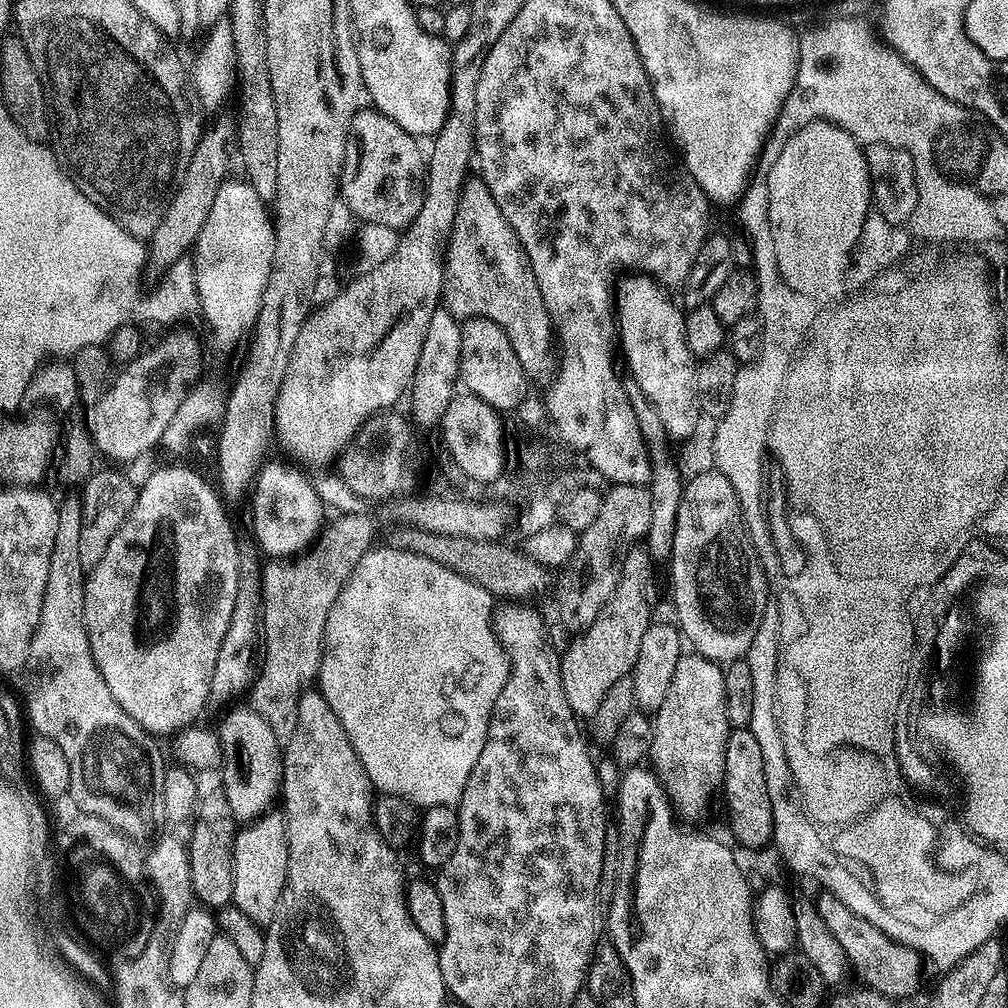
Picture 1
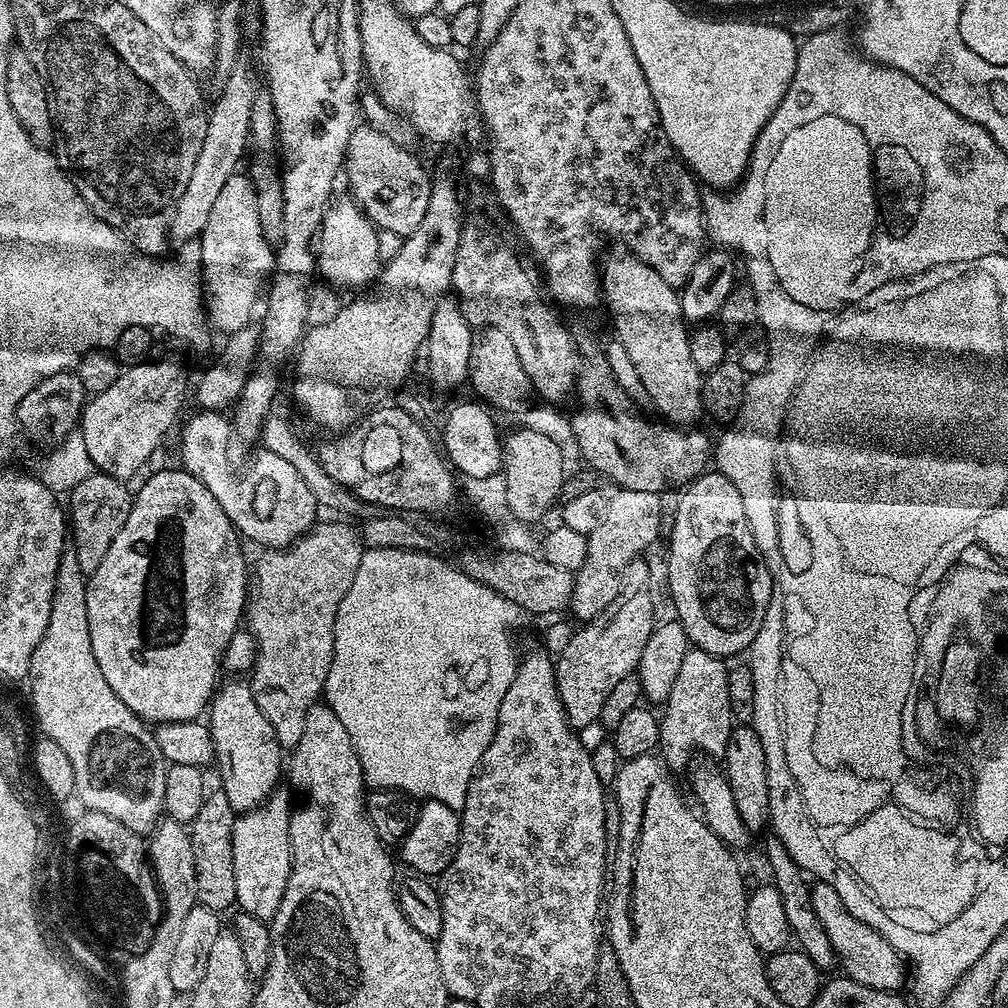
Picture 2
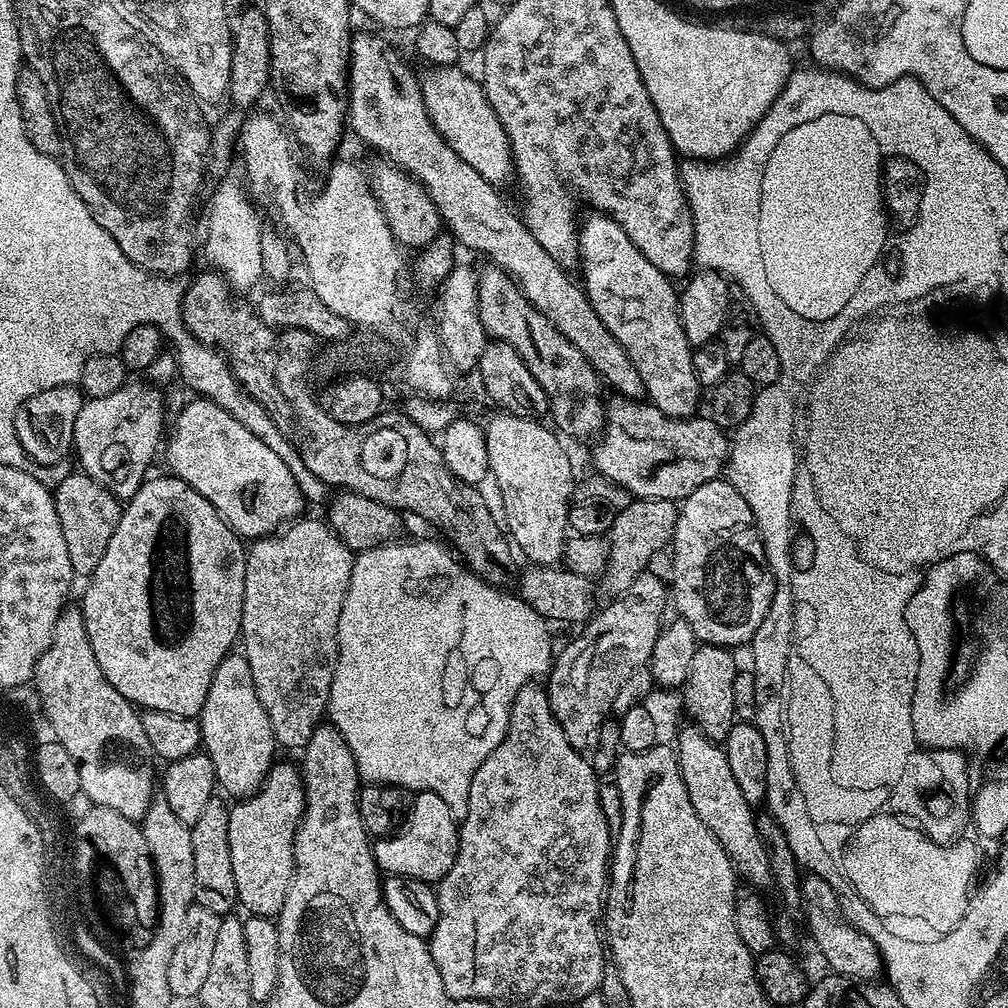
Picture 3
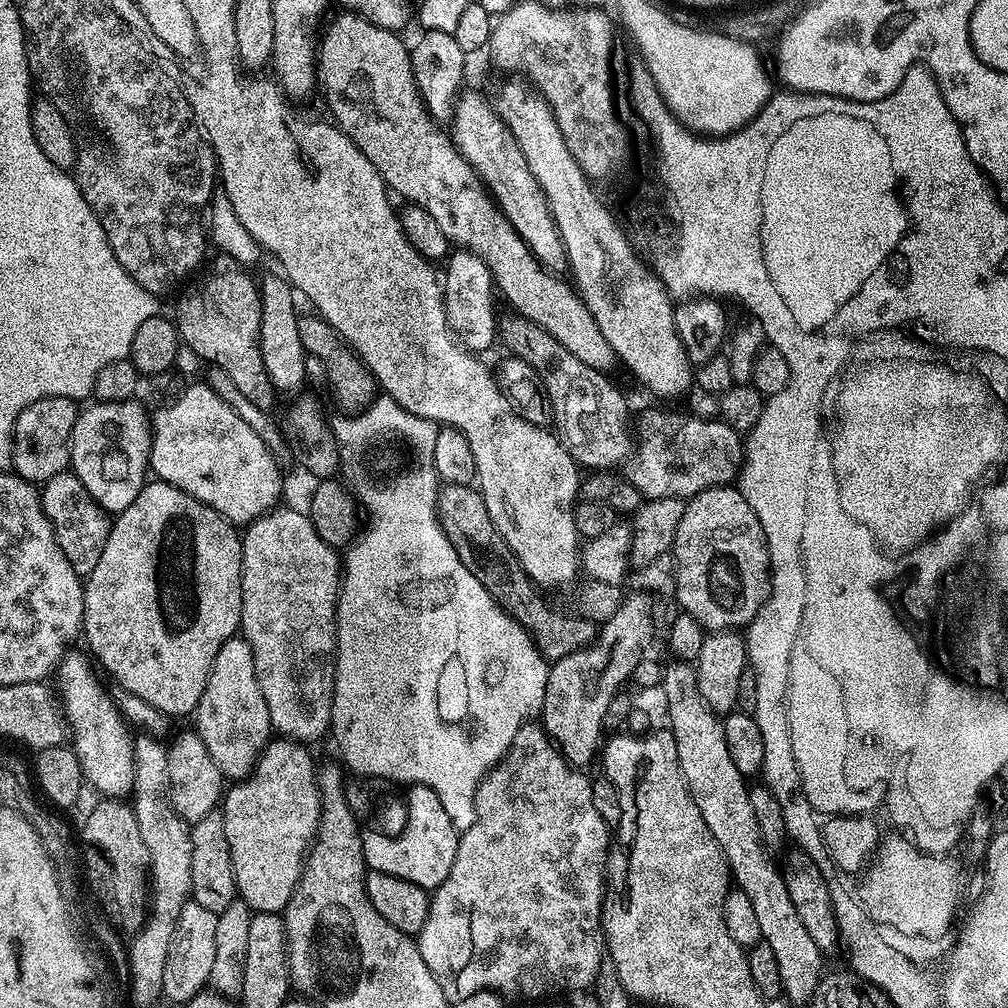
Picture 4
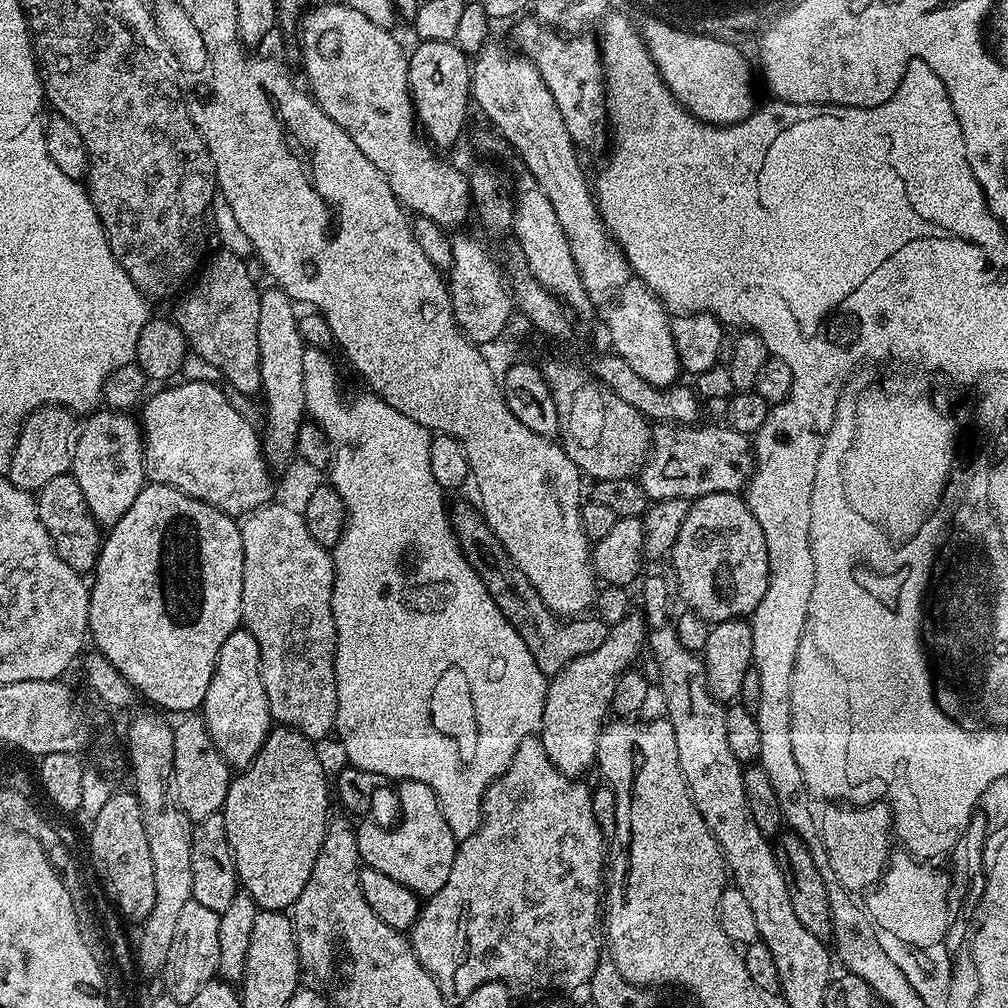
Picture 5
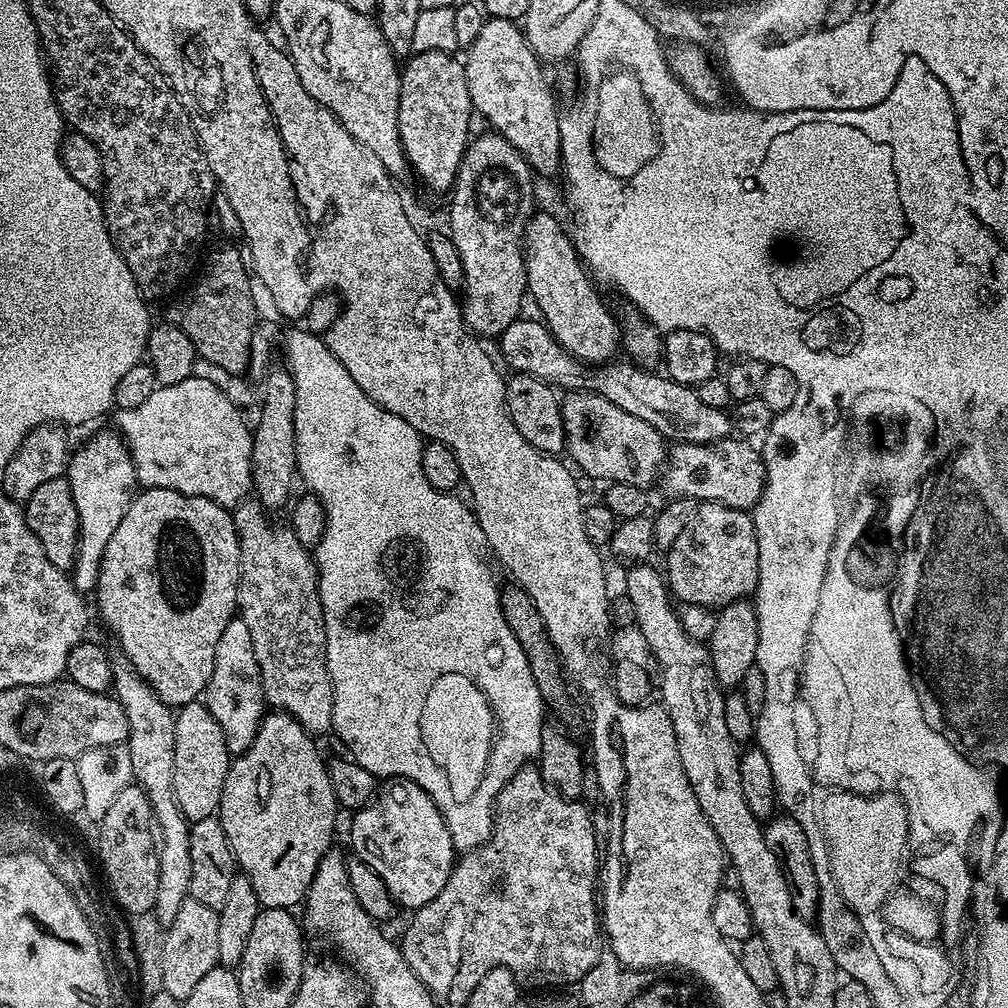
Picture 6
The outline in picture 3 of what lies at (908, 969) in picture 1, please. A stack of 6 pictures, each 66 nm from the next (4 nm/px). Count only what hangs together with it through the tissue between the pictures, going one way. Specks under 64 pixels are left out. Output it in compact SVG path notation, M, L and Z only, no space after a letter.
M808 874L800 882L800 908L804 912L804 920L808 923L808 932L820 951L820 956L829 964L831 971L838 976L849 976L851 980L867 980L869 982L881 975L884 960L880 957L878 946L866 934L862 934L844 916L842 900L836 897L832 889L832 880L815 874Z

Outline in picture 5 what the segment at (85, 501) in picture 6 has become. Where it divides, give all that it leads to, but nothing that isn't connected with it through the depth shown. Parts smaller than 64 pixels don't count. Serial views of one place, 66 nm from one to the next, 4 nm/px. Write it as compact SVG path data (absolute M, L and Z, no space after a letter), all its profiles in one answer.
M96 410L87 417L84 429L79 429L72 446L72 466L70 475L78 482L82 489L82 498L86 498L86 506L90 506L90 514L101 526L116 524L134 506L134 498L144 488L146 477L144 474L144 437L141 425L124 410Z

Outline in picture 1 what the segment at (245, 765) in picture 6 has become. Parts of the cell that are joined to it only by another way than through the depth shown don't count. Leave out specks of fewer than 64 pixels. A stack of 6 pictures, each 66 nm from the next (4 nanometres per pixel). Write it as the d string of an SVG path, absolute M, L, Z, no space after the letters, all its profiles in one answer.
M272 810L258 817L257 820L245 823L236 833L234 842L234 894L232 903L250 922L267 926L272 923L280 905L280 895L284 892L288 877L288 827L284 825L284 817L279 811Z

